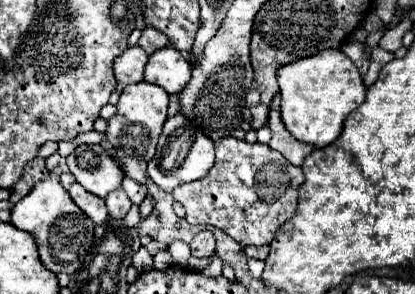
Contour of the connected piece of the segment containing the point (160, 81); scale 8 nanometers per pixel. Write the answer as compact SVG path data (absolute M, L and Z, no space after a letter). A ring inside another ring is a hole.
M163 47L149 57L145 81L163 87L169 95L179 93L191 79L191 63L175 49Z

